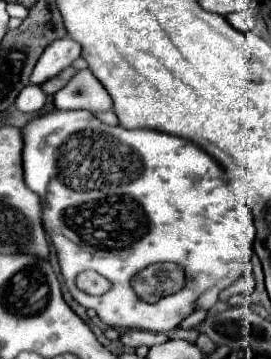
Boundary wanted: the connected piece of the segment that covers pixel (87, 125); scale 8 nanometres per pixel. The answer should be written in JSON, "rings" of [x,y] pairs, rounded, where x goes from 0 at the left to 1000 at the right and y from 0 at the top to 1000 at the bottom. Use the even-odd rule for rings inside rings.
{"rings":[[[196,304],[114,331],[85,354],[85,476],[100,521],[151,543],[159,632],[210,694],[247,805],[284,844],[351,861],[365,889],[402,911],[631,922],[712,872],[720,833],[742,816],[808,777],[838,777],[845,799],[897,769],[908,747],[930,747],[941,627],[908,563],[911,532],[889,510],[845,515],[845,493],[830,493],[823,471],[705,393],[550,359],[476,365],[446,348],[410,354],[373,343],[336,309]],[[587,727],[675,738],[705,783],[631,827],[601,827],[579,844],[535,844],[506,833],[476,783],[506,755]],[[321,749],[395,772],[417,799],[365,827],[284,805],[277,777]]]}

